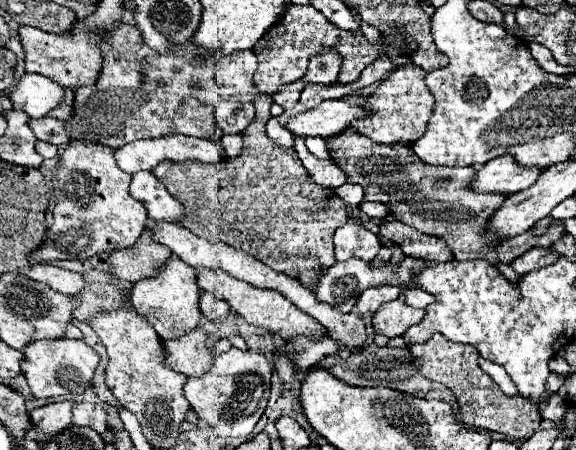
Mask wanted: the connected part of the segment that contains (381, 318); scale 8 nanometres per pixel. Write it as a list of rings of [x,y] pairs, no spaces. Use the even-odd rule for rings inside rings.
[[[396,299],[378,307],[378,311],[372,315],[372,327],[374,333],[378,335],[398,337],[404,335],[408,327],[420,323],[422,317],[424,317],[424,309],[408,307],[404,301]]]

